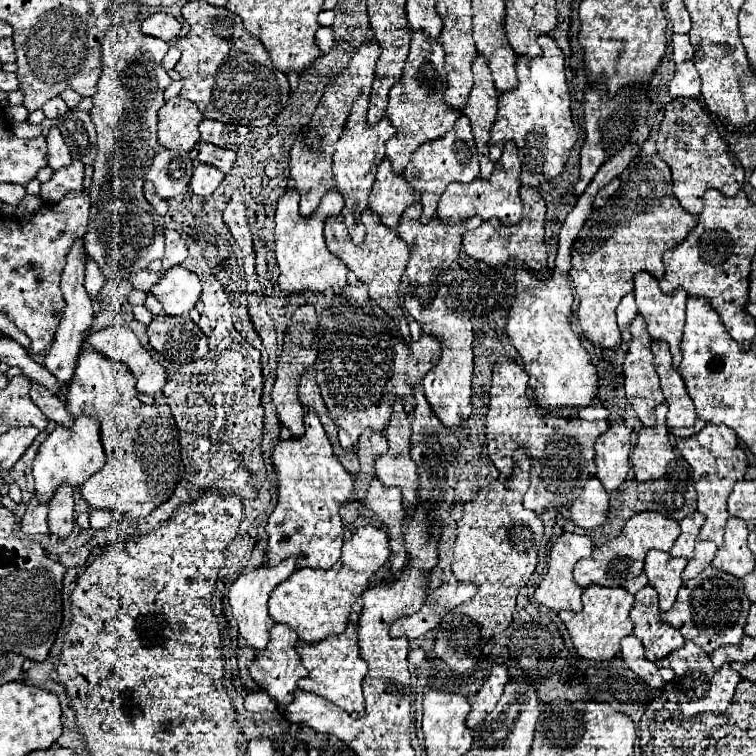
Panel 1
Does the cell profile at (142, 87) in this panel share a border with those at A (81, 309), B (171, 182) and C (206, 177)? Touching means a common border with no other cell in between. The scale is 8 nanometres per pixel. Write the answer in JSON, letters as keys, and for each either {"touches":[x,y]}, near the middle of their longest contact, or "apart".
{"A":{"touches":[83,247]},"B":{"touches":[150,163]},"C":"apart"}

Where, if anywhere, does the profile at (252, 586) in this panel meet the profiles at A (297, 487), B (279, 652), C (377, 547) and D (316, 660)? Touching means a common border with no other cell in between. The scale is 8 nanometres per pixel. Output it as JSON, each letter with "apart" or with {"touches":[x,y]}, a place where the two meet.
{"A":{"touches":[283,560]},"B":{"touches":[268,638]},"C":{"touches":[271,593]},"D":"apart"}

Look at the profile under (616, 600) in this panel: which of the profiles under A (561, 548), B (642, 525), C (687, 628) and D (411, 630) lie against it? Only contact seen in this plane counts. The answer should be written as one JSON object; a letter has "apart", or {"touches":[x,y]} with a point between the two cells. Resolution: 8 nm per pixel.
{"A":{"touches":[574,610]},"B":{"touches":[603,586]},"C":"apart","D":"apart"}

